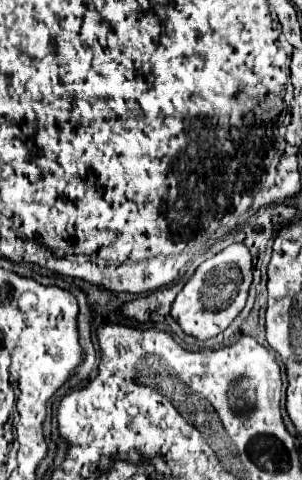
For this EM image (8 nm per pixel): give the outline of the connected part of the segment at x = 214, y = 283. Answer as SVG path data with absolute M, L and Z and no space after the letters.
M231 245L197 267L195 275L185 283L181 293L175 297L171 307L171 317L185 335L195 337L197 341L207 341L223 333L241 313L247 301L247 291L251 281L253 275L251 275L249 249L245 245Z

